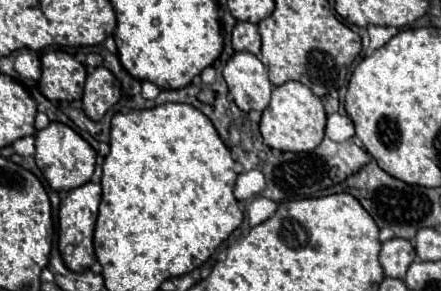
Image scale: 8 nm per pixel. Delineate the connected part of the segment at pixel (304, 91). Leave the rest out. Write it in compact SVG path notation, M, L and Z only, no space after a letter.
M287 81L273 89L271 103L263 111L261 117L261 135L265 145L279 151L313 151L325 135L327 114L319 97L311 93L311 89L299 81Z

